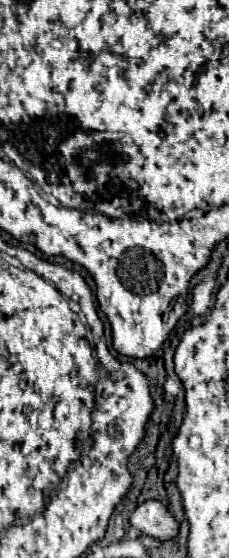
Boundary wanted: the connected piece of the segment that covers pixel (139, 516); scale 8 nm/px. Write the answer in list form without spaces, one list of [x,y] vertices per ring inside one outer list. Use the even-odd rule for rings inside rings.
[[[147,500],[147,502],[139,504],[133,510],[129,522],[131,522],[131,528],[137,528],[145,536],[173,538],[177,534],[175,518],[157,500]]]

